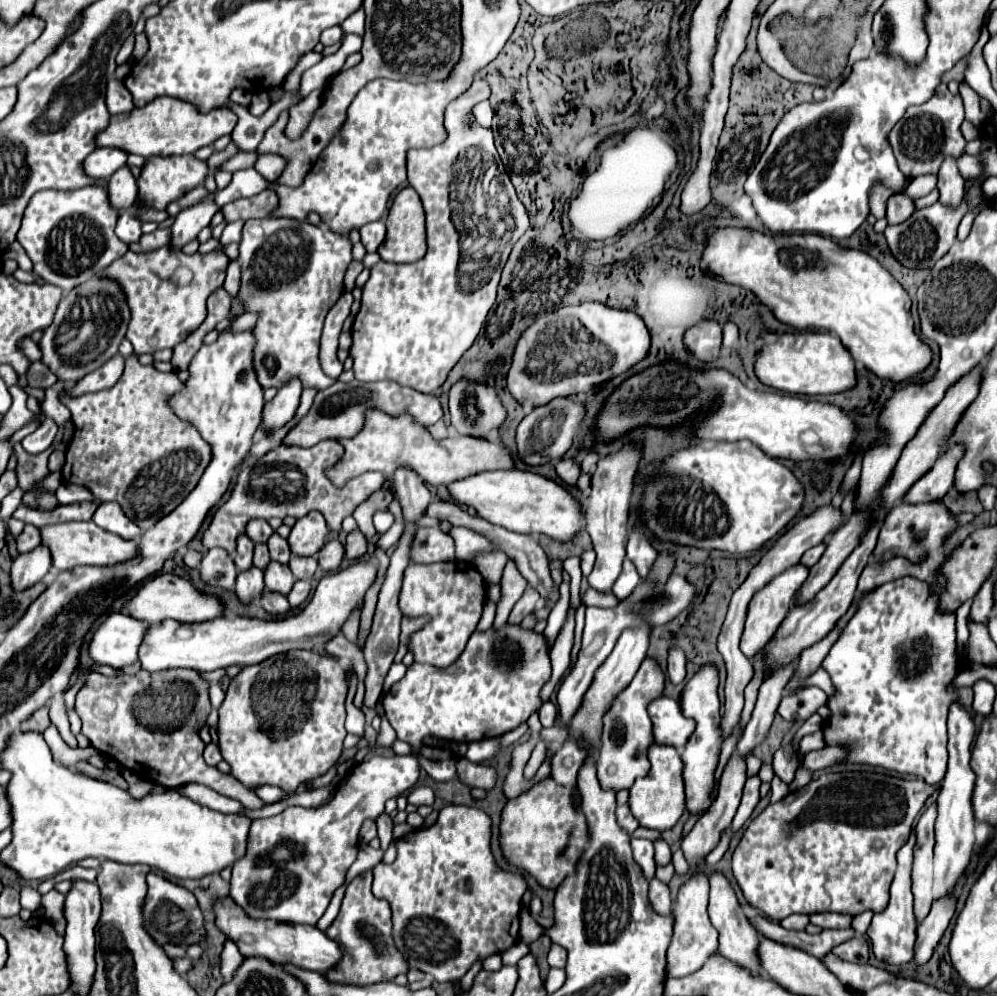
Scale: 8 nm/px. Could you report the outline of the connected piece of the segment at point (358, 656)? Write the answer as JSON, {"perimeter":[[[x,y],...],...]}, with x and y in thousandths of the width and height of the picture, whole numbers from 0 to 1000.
{"perimeter":[[[337,638],[326,647],[325,651],[330,658],[338,663],[346,662],[346,665],[349,664],[355,674],[357,674],[360,685],[366,683],[368,668],[365,663],[364,655],[360,653],[357,648],[350,645],[345,638]]]}

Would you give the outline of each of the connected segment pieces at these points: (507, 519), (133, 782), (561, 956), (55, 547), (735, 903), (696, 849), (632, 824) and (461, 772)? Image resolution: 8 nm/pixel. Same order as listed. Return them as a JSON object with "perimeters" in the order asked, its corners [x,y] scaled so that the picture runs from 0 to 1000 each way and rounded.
{"perimeters":[[[[523,472],[480,474],[476,478],[452,484],[448,492],[456,504],[464,508],[474,508],[484,522],[496,528],[505,528],[513,534],[535,538],[549,536],[551,540],[561,544],[567,544],[577,538],[585,518],[581,504],[577,504],[567,490],[537,474],[523,474]]],[[[125,773],[123,779],[129,785],[129,797],[135,799],[135,801],[141,801],[141,799],[149,797],[149,793],[153,791],[151,785],[139,785],[139,779],[135,775],[131,775],[131,773]]],[[[555,948],[553,954],[551,954],[551,970],[557,970],[557,972],[567,972],[567,966],[569,966],[569,954],[565,950],[559,950]]],[[[63,524],[41,530],[41,546],[49,550],[51,554],[51,571],[44,578],[42,584],[49,588],[57,579],[57,572],[71,572],[75,568],[111,568],[117,564],[125,564],[137,556],[137,544],[135,542],[123,542],[117,536],[101,532],[93,524]]],[[[713,876],[713,896],[711,896],[711,922],[713,928],[721,936],[721,958],[727,958],[727,962],[735,966],[743,966],[743,970],[751,970],[751,974],[763,976],[763,970],[759,970],[759,934],[753,930],[751,922],[745,918],[745,912],[731,888],[731,884],[721,876]]],[[[735,757],[733,763],[729,765],[727,773],[725,773],[725,779],[723,779],[723,787],[721,787],[721,799],[719,803],[711,809],[711,813],[699,823],[699,827],[695,829],[695,833],[685,841],[685,857],[691,865],[691,869],[699,869],[701,863],[705,863],[721,845],[721,839],[727,831],[731,831],[731,825],[735,823],[737,815],[739,815],[739,809],[741,809],[741,803],[743,803],[743,793],[745,793],[745,787],[747,787],[749,779],[747,779],[747,765],[741,757]]],[[[621,809],[619,811],[619,827],[629,835],[633,837],[637,831],[639,831],[639,823],[635,821],[635,817],[631,817],[631,809]]],[[[468,761],[458,763],[458,783],[470,791],[492,793],[498,785],[498,775],[492,769],[470,765]]]]}

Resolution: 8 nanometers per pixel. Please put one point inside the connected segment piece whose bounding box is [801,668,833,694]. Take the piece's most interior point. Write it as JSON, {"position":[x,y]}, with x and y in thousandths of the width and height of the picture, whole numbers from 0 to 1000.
{"position":[822,681]}

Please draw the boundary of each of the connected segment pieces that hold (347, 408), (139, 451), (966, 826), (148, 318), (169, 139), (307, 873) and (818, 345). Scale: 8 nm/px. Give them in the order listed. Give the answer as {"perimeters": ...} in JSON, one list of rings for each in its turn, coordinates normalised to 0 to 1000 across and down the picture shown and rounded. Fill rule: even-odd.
{"perimeters":[[[[354,382],[350,386],[336,384],[334,388],[320,392],[312,412],[288,434],[282,446],[288,448],[316,448],[328,440],[354,440],[358,432],[362,432],[362,424],[366,424],[366,412],[370,408],[382,408],[382,412],[390,412],[390,416],[414,416],[418,424],[424,428],[432,428],[444,420],[442,404],[436,396],[424,396],[408,388],[400,388],[398,384],[360,384]]],[[[131,355],[125,359],[125,373],[113,390],[89,394],[81,400],[65,400],[65,396],[61,396],[59,402],[71,412],[75,426],[75,436],[67,448],[67,462],[61,470],[63,482],[91,492],[101,504],[117,504],[125,518],[141,532],[153,530],[192,496],[212,464],[212,448],[194,428],[176,420],[168,406],[170,396],[176,396],[182,388],[184,384],[176,373],[157,373],[153,367],[139,365],[137,357]]],[[[962,707],[954,709],[952,715],[952,771],[946,781],[946,789],[940,801],[940,823],[938,823],[938,865],[936,865],[936,902],[944,904],[956,896],[968,878],[976,861],[978,849],[978,821],[974,811],[974,797],[978,789],[978,777],[972,769],[974,747],[978,741],[978,727],[970,713]]],[[[170,247],[139,255],[127,253],[113,265],[109,265],[99,277],[113,279],[127,299],[127,307],[131,311],[127,339],[131,341],[135,355],[141,357],[153,355],[163,349],[174,349],[178,343],[186,341],[192,333],[196,333],[208,317],[206,301],[226,283],[228,265],[230,259],[224,253],[196,253],[188,257],[182,251],[174,251]],[[178,269],[188,269],[192,273],[192,281],[186,285],[178,285],[174,277]]],[[[155,98],[143,108],[133,108],[131,112],[111,116],[109,127],[95,137],[95,149],[119,149],[127,155],[137,155],[143,159],[184,157],[214,145],[224,135],[232,135],[237,124],[238,116],[230,108],[200,114],[198,108],[192,108],[192,104],[184,100]]],[[[374,759],[364,763],[344,781],[338,789],[334,801],[320,811],[288,811],[286,815],[254,823],[248,855],[242,863],[234,867],[232,878],[232,902],[254,922],[270,922],[288,928],[312,928],[328,914],[334,896],[344,888],[350,869],[358,861],[360,847],[360,831],[366,823],[378,823],[386,815],[388,801],[398,801],[404,795],[412,793],[420,783],[420,765],[416,759]]],[[[787,333],[779,335],[777,345],[765,345],[759,361],[757,361],[757,378],[771,390],[789,394],[789,396],[840,396],[848,394],[848,390],[858,388],[858,365],[854,355],[844,347],[844,341],[831,333]]]]}

